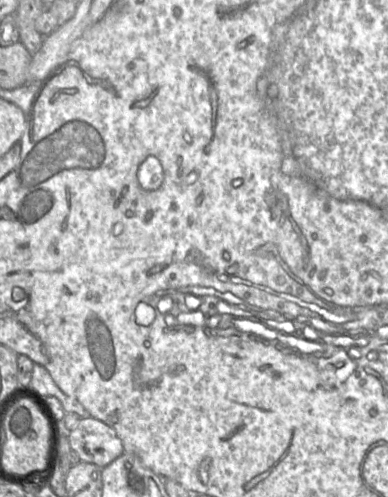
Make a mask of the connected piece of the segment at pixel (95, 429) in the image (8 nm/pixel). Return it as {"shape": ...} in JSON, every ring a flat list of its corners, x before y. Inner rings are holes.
{"shape":[[82,418,77,427,68,432,71,449,83,462,104,468,124,453,122,441,115,430,93,418]]}

